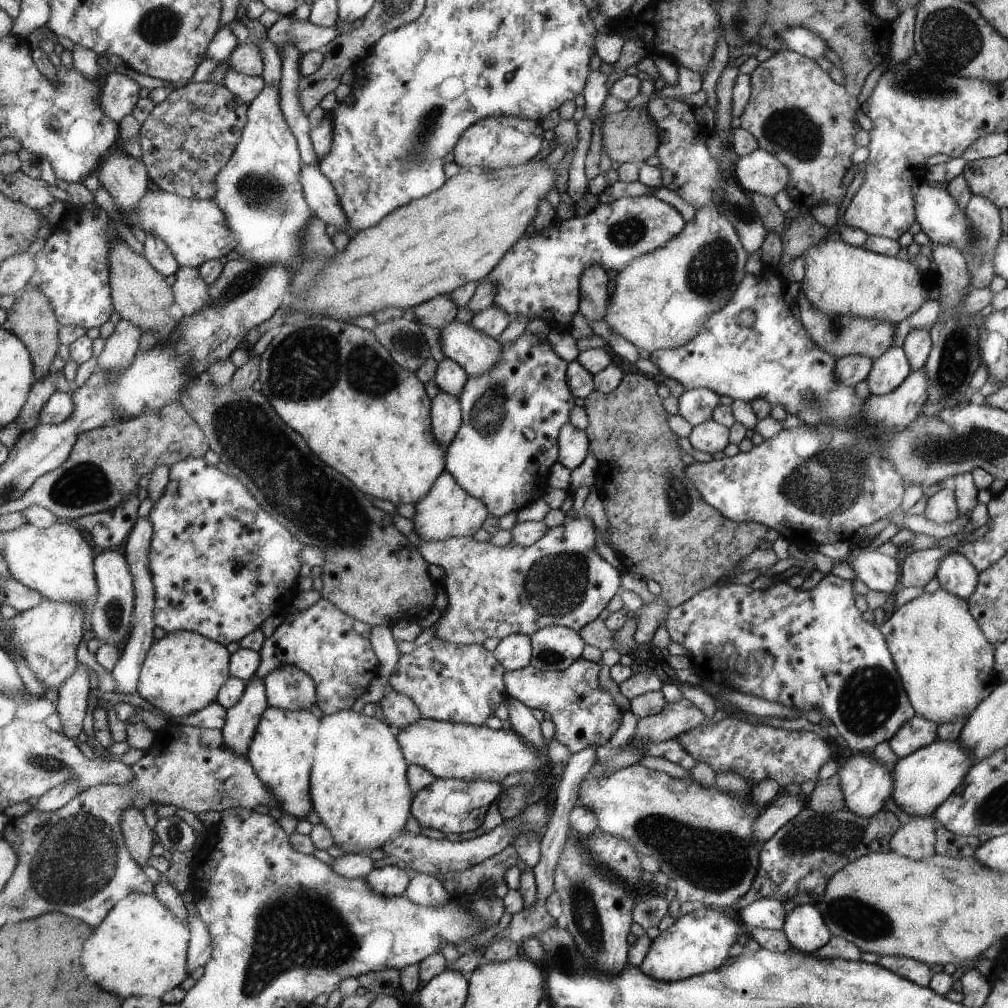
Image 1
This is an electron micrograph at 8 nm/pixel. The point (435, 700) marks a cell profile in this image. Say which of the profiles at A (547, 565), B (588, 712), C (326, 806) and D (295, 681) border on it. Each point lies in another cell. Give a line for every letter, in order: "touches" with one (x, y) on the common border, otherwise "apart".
A: touches (456, 642)
B: touches (504, 682)
C: touches (390, 725)
D: apart

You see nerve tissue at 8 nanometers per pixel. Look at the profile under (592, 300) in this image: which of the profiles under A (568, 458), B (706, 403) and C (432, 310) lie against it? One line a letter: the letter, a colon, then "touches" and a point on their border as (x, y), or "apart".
A: apart
B: apart
C: apart

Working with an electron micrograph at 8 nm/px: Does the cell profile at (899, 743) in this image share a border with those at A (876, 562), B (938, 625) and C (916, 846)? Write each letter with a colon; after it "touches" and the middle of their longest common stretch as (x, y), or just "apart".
A: apart
B: touches (927, 719)
C: apart

